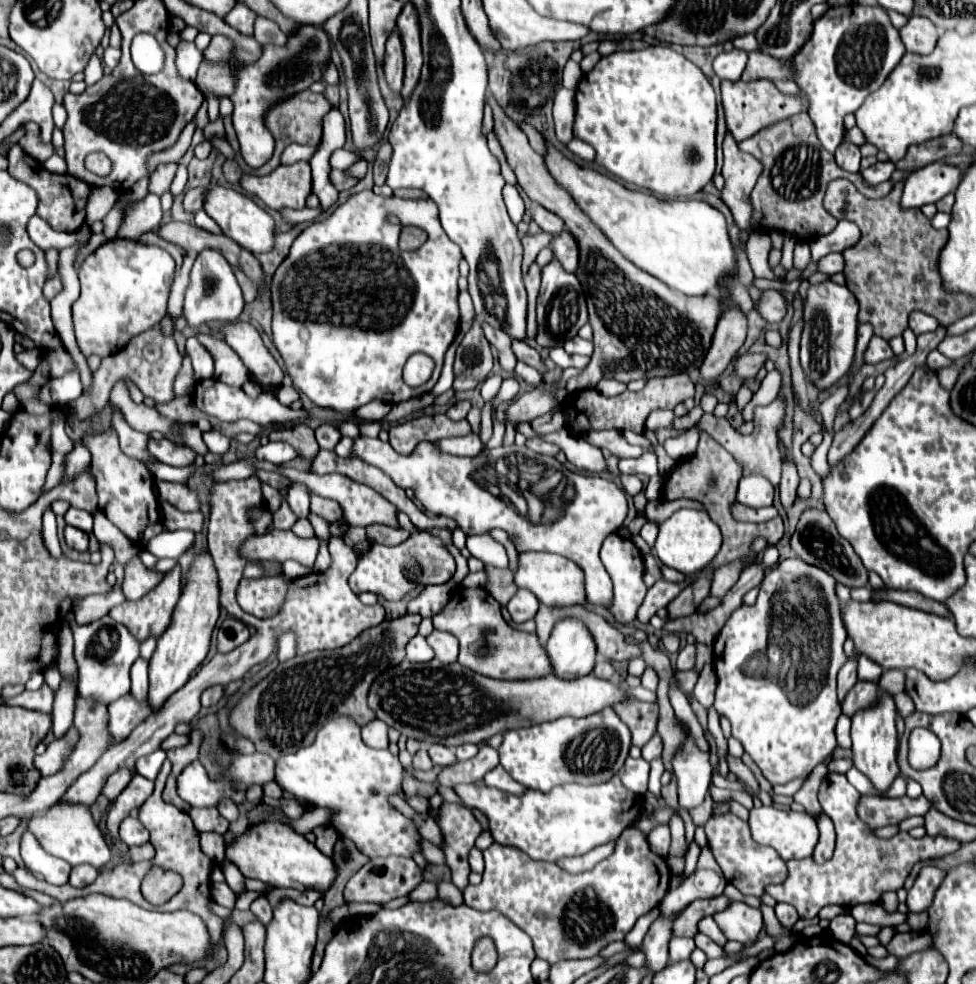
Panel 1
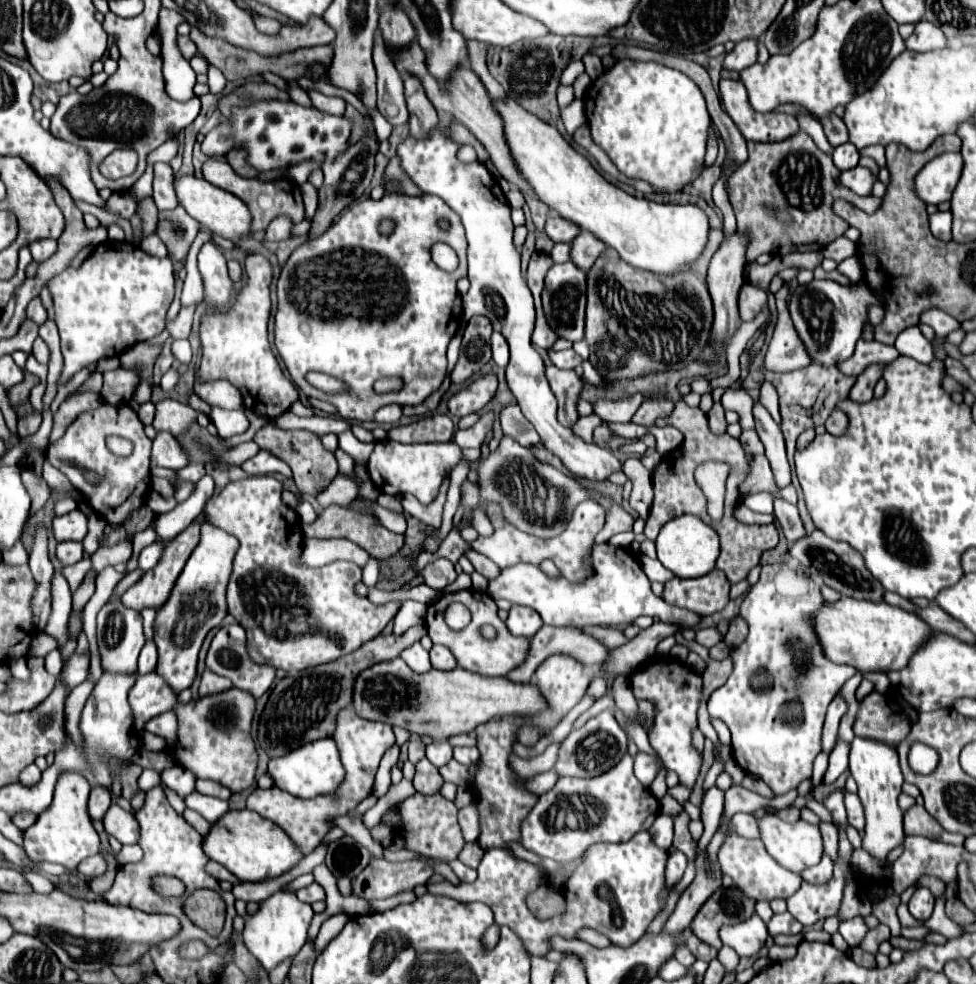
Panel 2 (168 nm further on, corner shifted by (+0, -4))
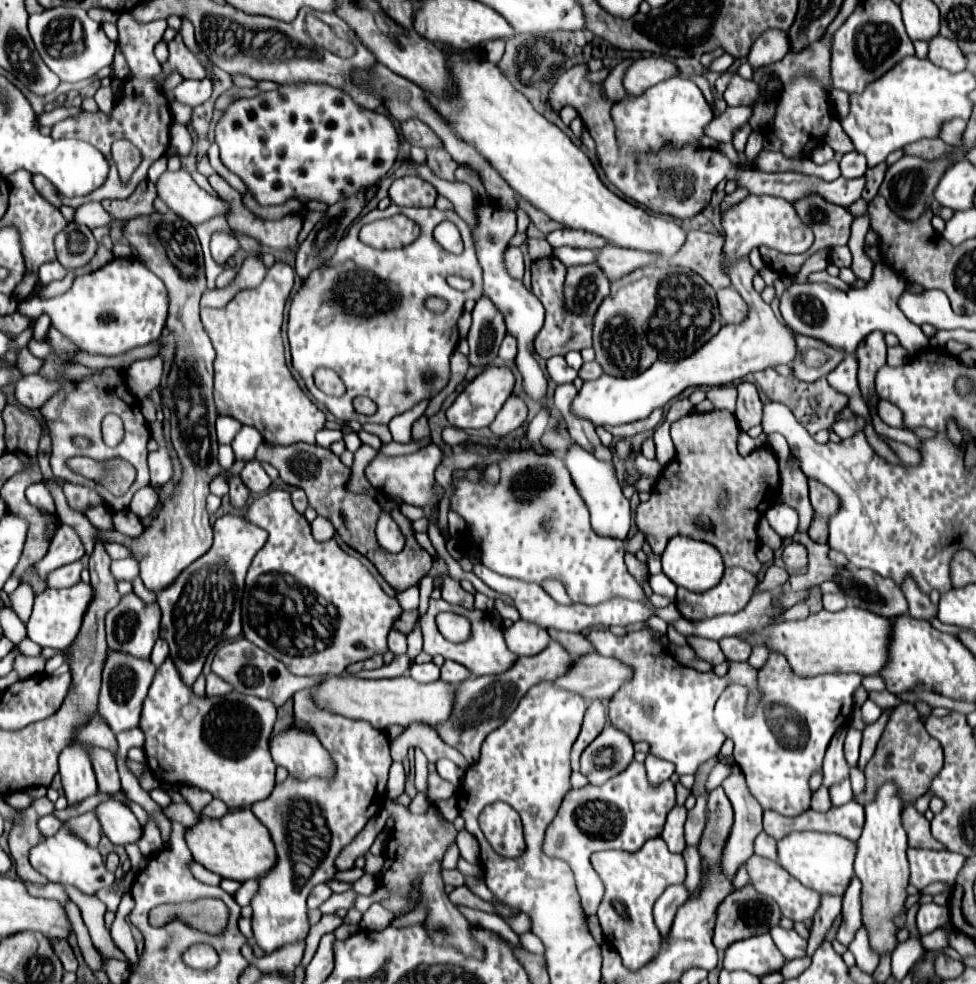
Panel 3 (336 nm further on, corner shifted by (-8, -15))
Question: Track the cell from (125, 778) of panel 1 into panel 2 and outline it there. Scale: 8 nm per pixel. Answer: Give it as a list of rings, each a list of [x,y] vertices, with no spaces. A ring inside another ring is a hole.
[[[95,785],[91,789],[91,797],[89,797],[89,815],[91,815],[91,819],[101,819],[107,813],[109,805],[111,805],[111,791],[107,787]]]

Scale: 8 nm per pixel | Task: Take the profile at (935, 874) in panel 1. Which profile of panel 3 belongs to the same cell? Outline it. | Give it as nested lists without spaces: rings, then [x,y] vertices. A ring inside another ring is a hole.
[[[935,902],[921,904],[921,908],[917,912],[917,928],[921,934],[929,934],[947,922],[949,922],[947,906],[939,906]]]

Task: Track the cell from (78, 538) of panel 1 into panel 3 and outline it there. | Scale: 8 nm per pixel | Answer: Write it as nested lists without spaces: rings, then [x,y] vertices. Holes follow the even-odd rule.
[[[73,562],[69,566],[63,566],[63,568],[57,568],[53,570],[49,576],[47,576],[47,588],[65,588],[65,586],[73,586],[77,584],[81,578],[83,566],[81,562]]]

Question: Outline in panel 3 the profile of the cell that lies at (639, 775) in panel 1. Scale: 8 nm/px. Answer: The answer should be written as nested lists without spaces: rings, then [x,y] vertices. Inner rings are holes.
[[[653,754],[647,756],[645,768],[647,768],[647,778],[649,778],[649,782],[651,782],[653,786],[669,780],[671,774],[675,772],[675,766],[673,766],[671,762],[665,762],[665,760],[661,760],[661,758],[653,756]]]

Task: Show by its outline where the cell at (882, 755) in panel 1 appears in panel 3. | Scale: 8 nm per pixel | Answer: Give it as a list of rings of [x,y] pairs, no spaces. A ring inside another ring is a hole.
[[[885,782],[877,790],[877,798],[865,806],[865,828],[861,838],[857,840],[857,858],[855,858],[855,874],[861,880],[861,918],[863,926],[869,932],[871,950],[879,956],[893,954],[897,946],[899,926],[895,918],[903,914],[907,900],[907,884],[909,884],[909,864],[907,864],[907,834],[901,826],[901,810],[903,800],[897,794],[897,786],[893,782]]]

